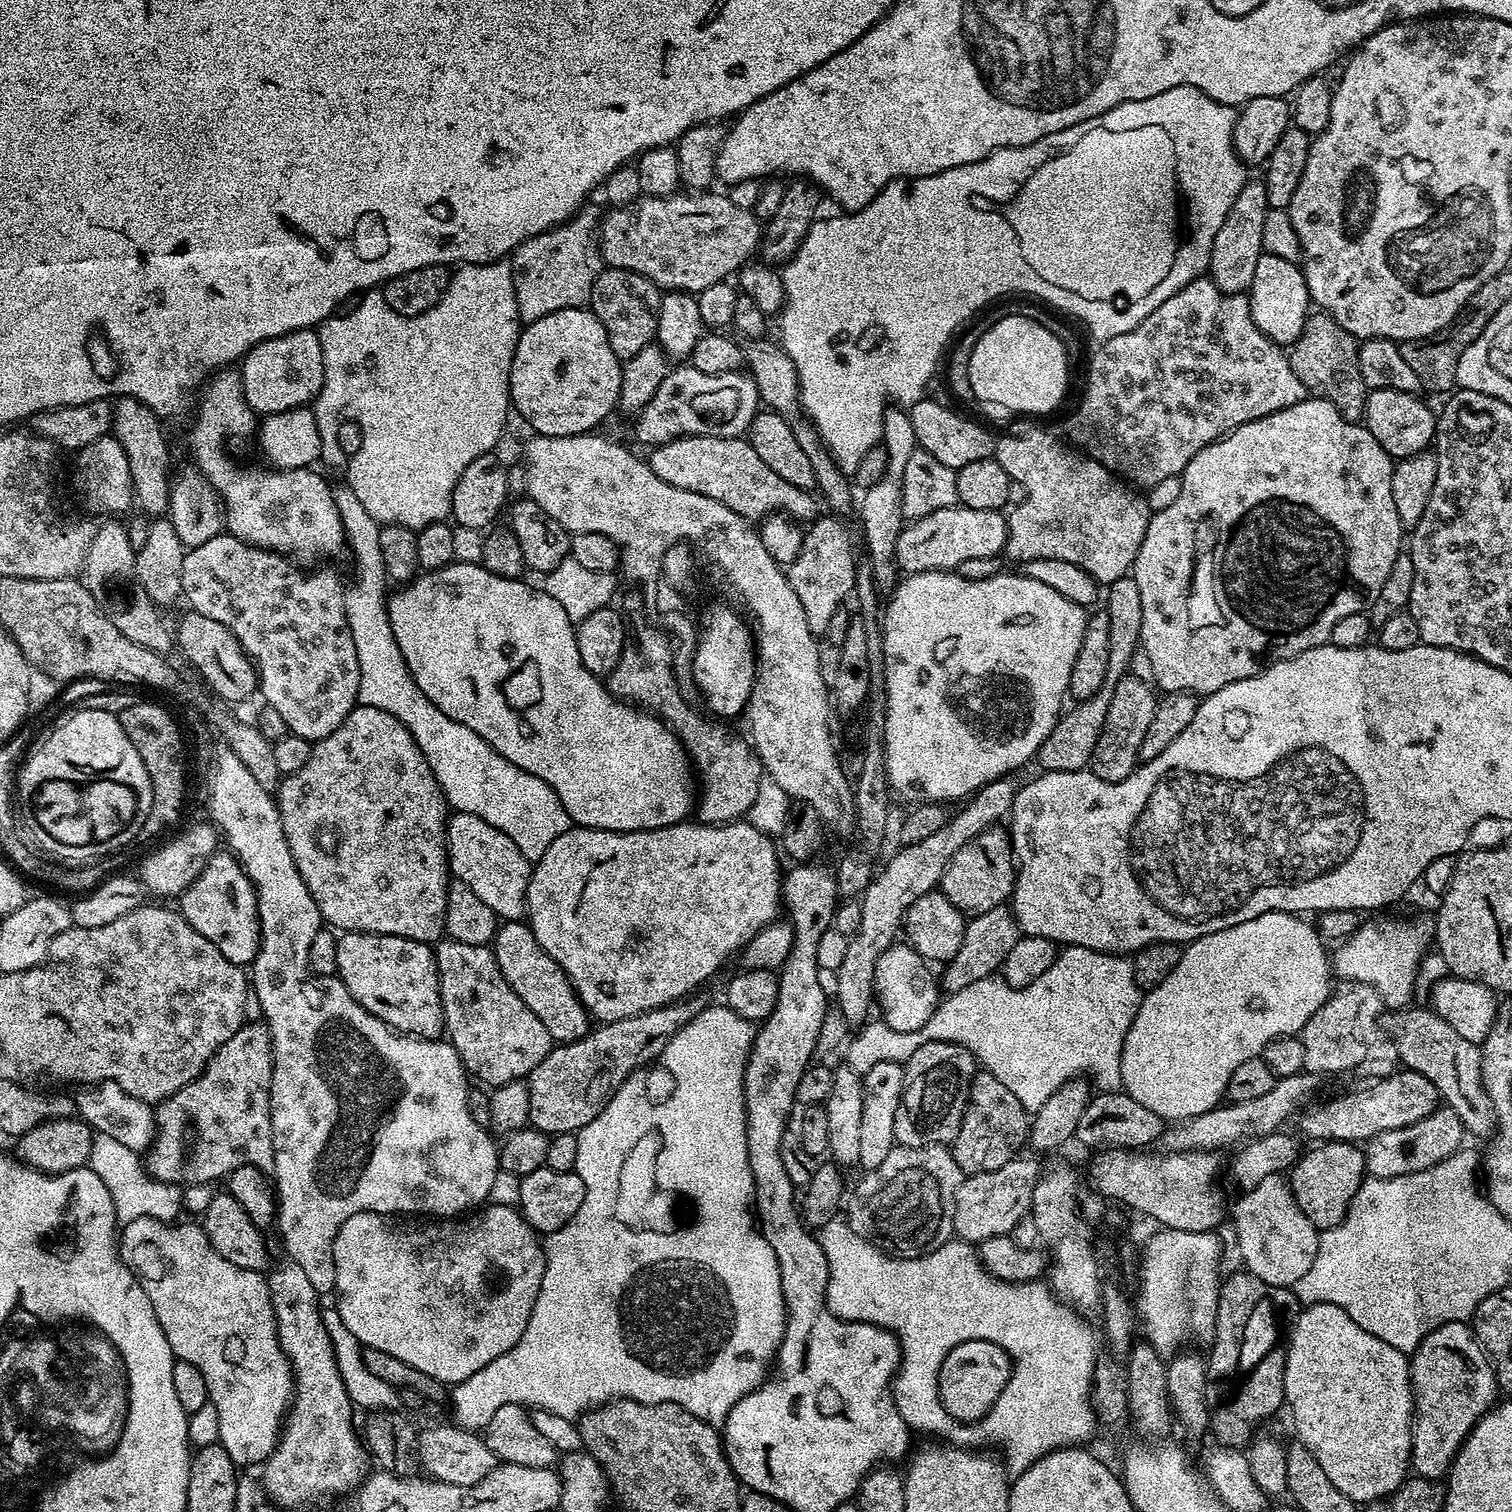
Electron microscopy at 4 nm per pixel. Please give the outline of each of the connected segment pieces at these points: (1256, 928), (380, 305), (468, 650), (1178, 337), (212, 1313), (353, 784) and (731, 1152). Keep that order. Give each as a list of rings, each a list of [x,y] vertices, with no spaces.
[[[1267,912],[1258,914],[1258,918],[1250,918],[1250,922],[1238,922],[1238,926],[1230,926],[1226,930],[1218,930],[1214,934],[1206,934],[1202,938],[1191,941],[1181,951],[1178,958],[1178,966],[1158,982],[1158,986],[1147,989],[1140,997],[1140,1005],[1134,1014],[1134,1022],[1124,1039],[1122,1046],[1122,1062],[1120,1073],[1122,1074],[1122,1088],[1134,1102],[1142,1102],[1146,1110],[1154,1110],[1165,1122],[1187,1122],[1198,1114],[1206,1114],[1212,1108],[1217,1107],[1225,1099],[1230,1082],[1230,1074],[1242,1066],[1250,1058],[1260,1056],[1264,1047],[1272,1040],[1283,1036],[1295,1036],[1303,1032],[1306,1022],[1326,1002],[1326,998],[1334,987],[1334,973],[1330,952],[1325,941],[1321,940],[1320,933],[1315,923],[1307,924],[1305,917],[1291,912]]]
[[[497,262],[494,264],[462,264],[451,273],[450,283],[442,299],[432,308],[419,312],[417,316],[403,316],[388,305],[383,291],[368,290],[359,297],[360,305],[349,312],[341,311],[323,320],[315,329],[318,342],[322,346],[322,363],[325,371],[322,388],[314,401],[314,411],[317,421],[325,422],[331,416],[340,416],[341,421],[352,420],[362,430],[362,446],[347,461],[348,476],[346,482],[350,490],[360,501],[362,507],[381,524],[397,524],[413,530],[430,526],[439,520],[447,521],[452,514],[452,495],[454,486],[458,486],[458,478],[462,478],[462,470],[474,462],[482,454],[493,451],[508,424],[510,416],[510,397],[508,394],[508,379],[512,369],[512,359],[516,343],[520,337],[522,321],[518,314],[518,298],[514,286],[514,274],[511,263]]]
[[[453,562],[445,568],[433,572],[424,572],[416,579],[407,581],[396,593],[387,597],[390,630],[394,630],[394,638],[402,650],[402,658],[414,678],[418,682],[418,690],[446,714],[446,718],[454,718],[462,722],[462,726],[470,726],[474,734],[478,734],[491,748],[498,750],[502,758],[514,762],[526,774],[534,774],[534,778],[542,778],[554,794],[562,802],[569,821],[581,828],[601,828],[607,832],[648,832],[652,828],[668,828],[671,824],[687,821],[693,815],[694,805],[698,800],[698,784],[694,779],[694,768],[690,757],[684,751],[683,744],[672,732],[671,728],[651,712],[631,703],[625,702],[608,691],[608,685],[601,677],[590,674],[586,666],[582,666],[582,654],[578,654],[576,645],[576,624],[562,610],[550,594],[539,587],[531,588],[523,579],[511,580],[498,574],[490,574],[483,564],[461,564]]]
[[[1195,278],[1189,282],[1178,294],[1166,298],[1154,314],[1142,318],[1134,330],[1126,330],[1126,334],[1118,334],[1114,338],[1103,341],[1100,348],[1092,356],[1092,361],[1088,364],[1088,381],[1084,384],[1084,397],[1080,400],[1080,405],[1076,408],[1076,413],[1064,424],[1064,432],[1073,440],[1075,447],[1090,460],[1097,460],[1106,470],[1110,470],[1112,475],[1119,476],[1121,480],[1140,490],[1153,488],[1162,478],[1179,476],[1184,468],[1206,446],[1210,446],[1221,436],[1226,436],[1234,431],[1238,426],[1246,422],[1254,422],[1258,418],[1266,418],[1266,414],[1274,414],[1286,406],[1294,406],[1299,400],[1309,399],[1310,393],[1306,386],[1294,374],[1294,370],[1288,361],[1288,352],[1281,345],[1275,344],[1258,326],[1254,326],[1254,318],[1250,314],[1247,295],[1235,292],[1226,294],[1218,290],[1218,286],[1211,278]]]
[[[134,1218],[134,1222],[119,1229],[120,1257],[140,1279],[142,1290],[146,1290],[146,1298],[150,1298],[154,1306],[158,1326],[162,1326],[162,1334],[166,1334],[166,1342],[170,1342],[173,1357],[190,1362],[190,1366],[198,1366],[202,1378],[206,1378],[209,1401],[214,1410],[218,1410],[219,1444],[238,1466],[263,1465],[282,1435],[284,1417],[294,1391],[292,1368],[276,1337],[276,1319],[268,1281],[261,1273],[242,1270],[242,1266],[226,1262],[226,1258],[210,1246],[199,1223],[180,1223]]]
[[[365,704],[353,708],[350,714],[346,714],[342,726],[334,730],[334,734],[313,743],[310,762],[306,762],[302,770],[281,779],[274,793],[274,799],[276,808],[280,812],[286,842],[290,846],[290,854],[298,866],[298,874],[302,874],[302,882],[306,882],[320,911],[320,919],[325,925],[341,933],[369,932],[379,936],[401,936],[429,946],[435,945],[445,935],[446,894],[450,879],[446,830],[450,809],[447,800],[444,799],[444,792],[438,786],[422,750],[418,750],[410,730],[406,730],[406,726],[402,726],[402,722],[394,718],[394,714],[386,714],[386,710],[378,710],[374,706]]]
[[[723,1003],[716,1004],[713,1008],[708,1008],[708,1006],[701,1007],[700,1012],[695,1018],[683,1024],[672,1035],[670,1042],[662,1050],[655,1063],[651,1066],[637,1068],[635,1072],[631,1072],[626,1078],[626,1082],[622,1082],[622,1086],[618,1086],[618,1090],[606,1102],[606,1106],[600,1111],[598,1118],[591,1120],[586,1127],[581,1128],[576,1133],[578,1162],[574,1170],[582,1178],[582,1182],[586,1186],[586,1198],[582,1198],[582,1206],[578,1206],[578,1214],[574,1214],[574,1218],[570,1218],[570,1222],[566,1222],[566,1226],[547,1233],[543,1237],[544,1273],[542,1274],[542,1286],[538,1290],[538,1298],[534,1302],[534,1310],[530,1314],[530,1322],[526,1322],[526,1330],[522,1330],[522,1338],[518,1338],[518,1342],[510,1350],[506,1350],[506,1354],[494,1358],[494,1362],[490,1362],[490,1366],[482,1366],[482,1370],[470,1374],[470,1378],[466,1378],[451,1389],[453,1416],[451,1416],[451,1419],[459,1427],[469,1430],[482,1430],[490,1422],[490,1418],[494,1418],[494,1410],[499,1410],[501,1406],[506,1406],[507,1404],[533,1406],[541,1412],[558,1414],[562,1418],[575,1421],[583,1416],[585,1412],[598,1408],[602,1404],[607,1404],[610,1400],[618,1399],[637,1400],[643,1404],[677,1404],[690,1414],[694,1414],[694,1418],[702,1418],[702,1422],[713,1426],[720,1426],[723,1425],[724,1419],[730,1414],[730,1410],[734,1405],[742,1402],[742,1398],[746,1398],[746,1394],[750,1394],[768,1379],[770,1369],[773,1367],[776,1359],[776,1351],[779,1350],[780,1343],[784,1337],[784,1325],[788,1322],[788,1310],[786,1307],[786,1284],[780,1278],[778,1258],[774,1258],[774,1250],[770,1246],[770,1242],[766,1242],[766,1238],[758,1230],[757,1221],[754,1219],[752,1175],[750,1174],[750,1158],[748,1157],[748,1147],[746,1146],[746,1118],[748,1115],[744,1109],[744,1067],[748,1061],[748,1052],[752,1048],[757,1031],[757,1025],[753,1021],[744,1020],[738,1014],[734,1014],[734,1010],[730,1010]]]

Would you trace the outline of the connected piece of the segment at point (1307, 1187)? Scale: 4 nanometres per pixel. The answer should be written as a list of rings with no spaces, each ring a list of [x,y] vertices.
[[[1346,1140],[1317,1143],[1309,1152],[1307,1149],[1290,1169],[1290,1183],[1298,1210],[1302,1210],[1302,1214],[1306,1214],[1318,1230],[1333,1228],[1342,1222],[1358,1186],[1365,1178],[1364,1149]]]

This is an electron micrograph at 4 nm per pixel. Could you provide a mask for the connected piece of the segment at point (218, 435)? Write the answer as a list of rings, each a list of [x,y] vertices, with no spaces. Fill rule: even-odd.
[[[217,371],[203,385],[202,391],[204,393],[198,396],[200,409],[188,436],[188,448],[196,459],[193,460],[195,467],[220,496],[227,531],[242,542],[279,552],[301,566],[332,562],[328,560],[346,548],[333,485],[328,485],[318,473],[312,472],[316,470],[311,467],[279,470],[271,466],[239,468],[228,457],[228,440],[251,437],[258,428],[258,416],[244,397],[239,371]]]

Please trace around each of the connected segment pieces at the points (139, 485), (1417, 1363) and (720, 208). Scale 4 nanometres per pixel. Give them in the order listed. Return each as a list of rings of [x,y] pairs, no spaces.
[[[121,396],[115,401],[112,409],[112,431],[126,458],[130,462],[134,500],[139,511],[148,518],[163,517],[168,510],[168,493],[170,491],[170,476],[168,480],[168,440],[160,429],[161,417],[157,416],[150,406],[143,404],[141,400],[135,400],[129,396]]]
[[[1464,1322],[1438,1326],[1411,1353],[1412,1421],[1411,1471],[1427,1480],[1440,1480],[1472,1428],[1497,1403],[1498,1385],[1492,1362],[1471,1327]]]
[[[684,190],[671,196],[642,194],[633,204],[625,208],[613,207],[610,212],[598,224],[598,239],[605,265],[642,274],[661,290],[699,294],[706,290],[706,286],[727,281],[731,272],[732,275],[739,273],[757,255],[762,243],[762,224],[757,220],[755,211],[734,206],[728,195],[720,193],[719,196],[716,190]]]

